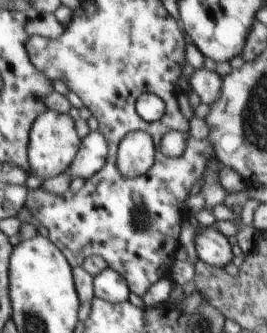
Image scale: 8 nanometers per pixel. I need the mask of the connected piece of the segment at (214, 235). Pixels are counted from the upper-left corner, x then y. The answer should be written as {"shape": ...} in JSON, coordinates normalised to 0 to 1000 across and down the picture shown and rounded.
{"shape":[[[801,673],[779,682],[749,679],[734,691],[727,736],[742,781],[809,805],[846,802],[880,772],[854,718],[809,688]]]}

